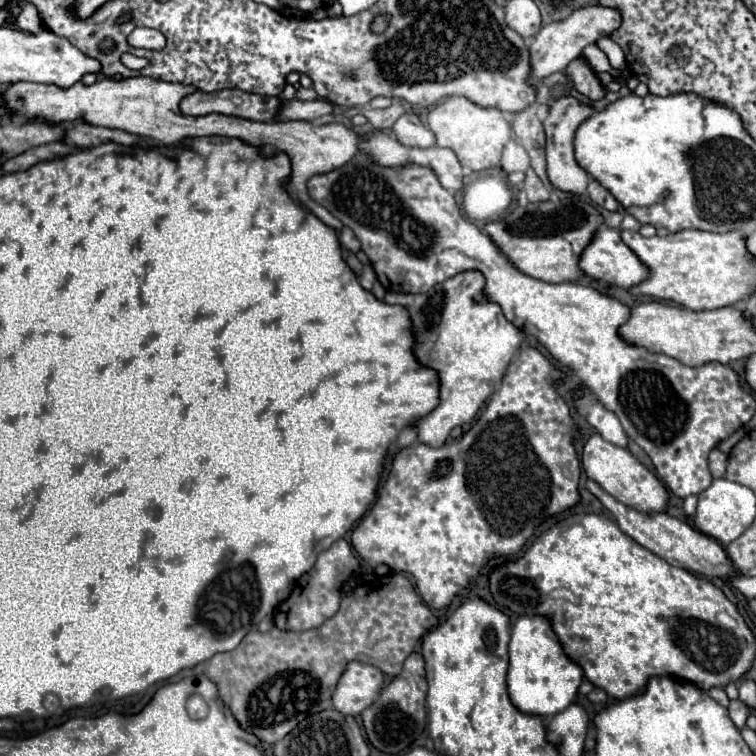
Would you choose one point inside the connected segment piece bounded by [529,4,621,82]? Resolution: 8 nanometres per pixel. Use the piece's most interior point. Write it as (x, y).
(558, 43)

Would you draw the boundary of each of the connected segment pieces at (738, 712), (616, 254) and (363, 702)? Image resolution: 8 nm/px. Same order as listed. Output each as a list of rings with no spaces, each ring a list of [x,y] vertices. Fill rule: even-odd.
[[[733,700],[733,702],[729,704],[729,718],[731,718],[731,722],[735,724],[737,730],[743,730],[743,728],[745,728],[747,716],[749,716],[747,706],[745,706],[741,700]]]
[[[607,226],[597,230],[591,244],[583,250],[579,266],[587,276],[605,280],[605,282],[621,286],[621,288],[631,288],[635,284],[641,284],[643,280],[647,280],[647,266],[639,260],[639,256],[635,256],[635,252],[631,252],[631,248],[627,248],[627,244],[623,244],[621,232],[607,228]]]
[[[353,660],[339,678],[339,684],[333,692],[333,706],[345,716],[357,716],[369,704],[373,704],[381,686],[383,672],[379,672],[379,668]]]

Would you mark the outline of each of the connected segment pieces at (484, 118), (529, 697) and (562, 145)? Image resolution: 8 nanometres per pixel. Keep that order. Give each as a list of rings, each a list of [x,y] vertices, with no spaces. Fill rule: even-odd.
[[[451,96],[445,102],[437,104],[429,112],[427,124],[437,138],[437,146],[451,148],[459,158],[459,162],[475,172],[499,166],[501,152],[505,144],[511,140],[511,126],[501,110],[481,108],[463,96]]]
[[[521,616],[511,632],[509,642],[509,672],[507,688],[511,702],[527,714],[551,716],[565,710],[581,686],[583,670],[575,664],[557,640],[547,616]]]
[[[557,98],[551,108],[549,108],[549,116],[543,122],[545,134],[547,134],[547,176],[551,180],[551,184],[563,192],[571,192],[571,194],[583,194],[587,190],[589,184],[589,174],[577,164],[575,160],[575,152],[573,152],[573,138],[575,138],[575,130],[579,128],[581,122],[585,122],[591,114],[593,114],[593,106],[591,104],[583,104],[577,98]]]

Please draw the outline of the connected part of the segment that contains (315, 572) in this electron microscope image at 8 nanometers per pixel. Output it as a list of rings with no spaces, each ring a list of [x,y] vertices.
[[[343,538],[337,540],[331,548],[323,550],[317,556],[315,566],[303,578],[299,578],[291,596],[283,604],[283,606],[287,606],[285,608],[287,610],[285,630],[299,632],[299,630],[319,628],[319,622],[325,622],[331,616],[335,616],[335,612],[339,610],[339,602],[341,602],[343,582],[349,578],[349,574],[359,574],[359,572],[361,572],[361,562],[357,560],[351,546]]]

